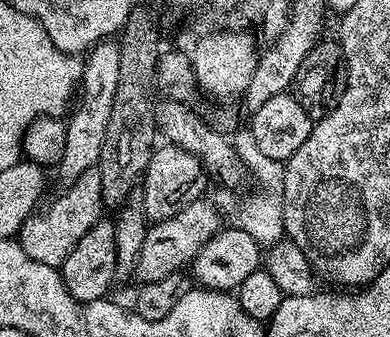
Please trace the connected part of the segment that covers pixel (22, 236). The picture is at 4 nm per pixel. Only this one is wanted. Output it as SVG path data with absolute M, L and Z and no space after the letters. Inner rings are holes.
M99 168L82 171L80 178L71 182L67 188L61 197L53 199L52 205L45 204L39 211L33 211L24 220L24 225L18 234L22 251L26 251L26 255L30 255L30 259L38 263L57 267L63 265L66 255L74 251L78 239L82 239L82 235L86 235L86 231L90 231L90 227L94 227L96 222L101 220L103 213L100 212L105 212Z

